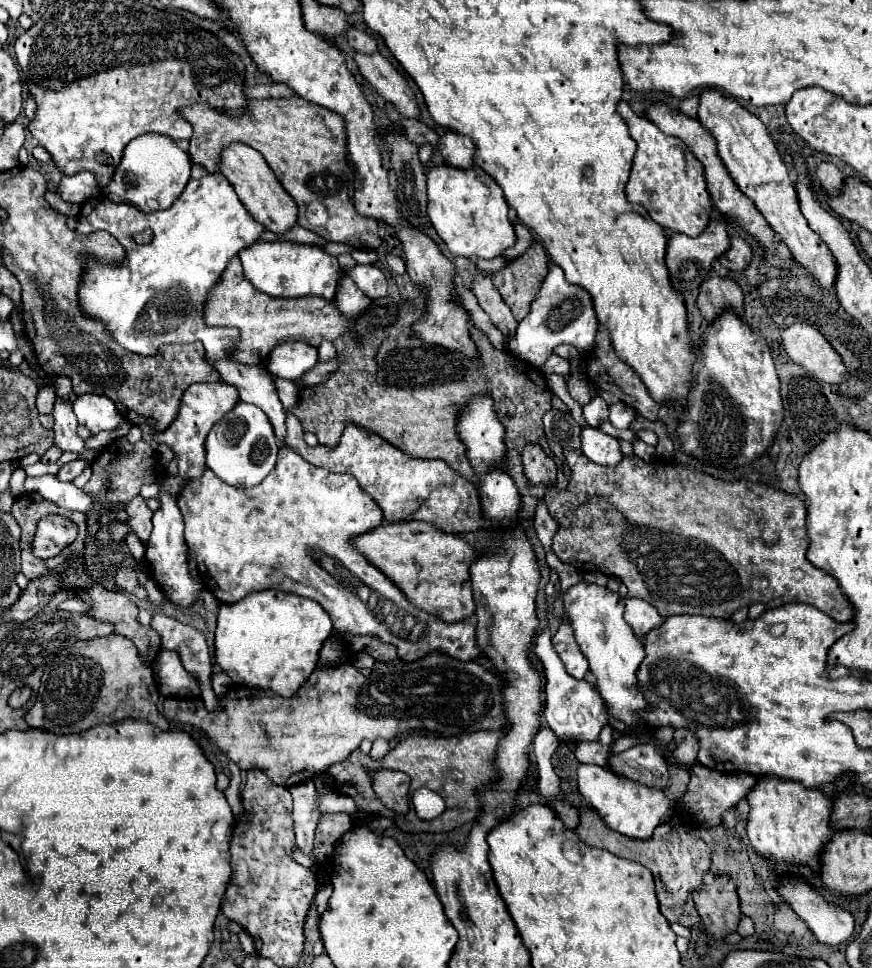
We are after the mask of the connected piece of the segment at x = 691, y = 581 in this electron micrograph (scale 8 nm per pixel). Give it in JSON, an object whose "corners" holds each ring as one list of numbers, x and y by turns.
{"corners":[[564,451,564,457,572,469,572,481,568,485,566,491,560,491,556,495,554,501,546,503,550,515,558,521,558,531,554,535,554,543,552,549,558,555,558,559,562,563,568,563,572,567,576,567,580,573,586,571,602,571,604,575,610,577,618,577,626,587,628,587,628,595,632,597,640,597,646,603,654,605,658,609,658,613,662,617,672,617,672,615,704,615,704,617,716,617,716,619,730,619,734,615,734,611,738,611,740,607,750,607,756,603,764,603,768,609,776,609,780,605,786,603,808,603,818,607,820,611,824,611,826,615,830,615,836,621,852,621,856,611,852,607,852,603,848,601,846,595,842,595,840,585,836,583,836,579,828,573,824,573,822,569,814,567,808,559,806,559,806,549,808,549,808,533,806,533,806,507,802,503,802,499,798,499,796,495,784,493,780,489,774,489,770,485,762,485,762,483,754,483,747,480,738,480,734,483,726,483,720,479,714,479,706,473,698,473,690,467,678,467,674,463,646,463,638,457,624,457,624,461,618,467,600,467,596,463,592,463,590,459,584,457,582,451]]}

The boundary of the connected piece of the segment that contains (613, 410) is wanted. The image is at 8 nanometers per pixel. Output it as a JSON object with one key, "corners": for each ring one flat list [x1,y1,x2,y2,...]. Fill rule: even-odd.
{"corners":[[614,403,610,405,610,423,618,429,630,429,632,421,636,419,636,411,632,411,632,407,628,407,626,403]]}

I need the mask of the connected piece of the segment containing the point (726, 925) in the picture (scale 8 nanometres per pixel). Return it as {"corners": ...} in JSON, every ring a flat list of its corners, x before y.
{"corners":[[716,875,710,885,702,885,700,889,692,891,692,899,694,899,696,911,702,919,704,931,710,937,724,939,728,933,736,931,738,921,742,917,742,911,740,911,740,901,738,901,738,893,736,893,736,883,732,881,730,875]]}

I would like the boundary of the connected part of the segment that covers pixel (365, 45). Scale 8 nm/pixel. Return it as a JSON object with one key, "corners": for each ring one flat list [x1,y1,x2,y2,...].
{"corners":[[348,29,346,33,346,39,348,39,348,45,352,51,358,51,358,53,366,53,366,55,372,55,376,53,376,41,372,35,360,31,360,29]]}

